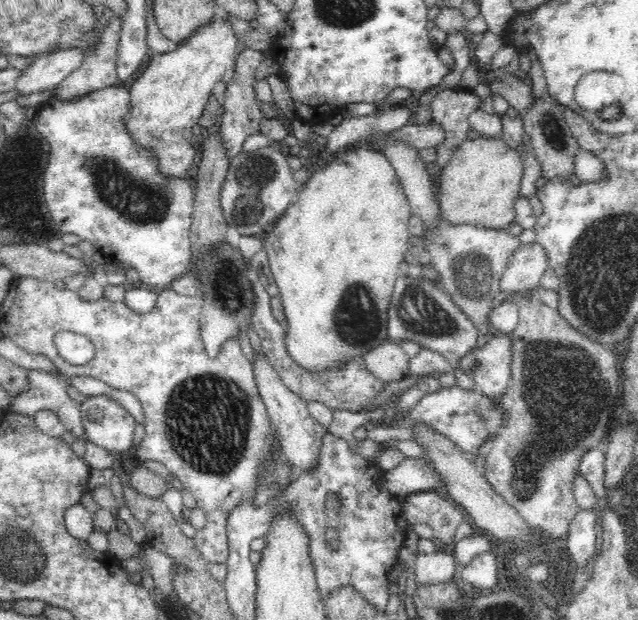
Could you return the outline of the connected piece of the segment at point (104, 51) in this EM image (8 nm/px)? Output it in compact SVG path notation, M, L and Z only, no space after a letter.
M114 16L110 19L106 29L102 29L101 40L96 47L85 56L84 61L78 69L72 70L56 88L53 88L53 95L60 101L77 101L88 96L89 93L97 92L104 88L110 88L118 85L116 75L117 51L119 48L119 39L121 38L122 19Z

